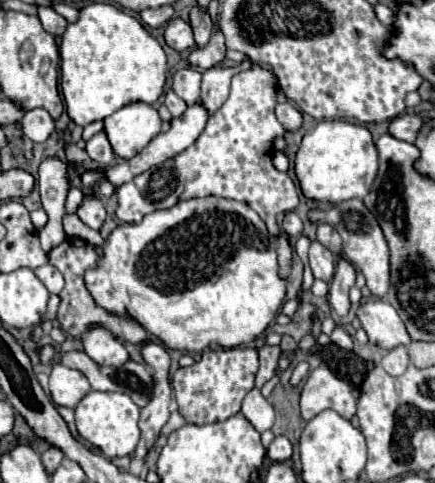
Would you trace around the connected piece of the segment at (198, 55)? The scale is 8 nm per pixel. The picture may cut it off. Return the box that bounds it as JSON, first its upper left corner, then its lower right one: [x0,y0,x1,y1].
[187,23,227,71]

